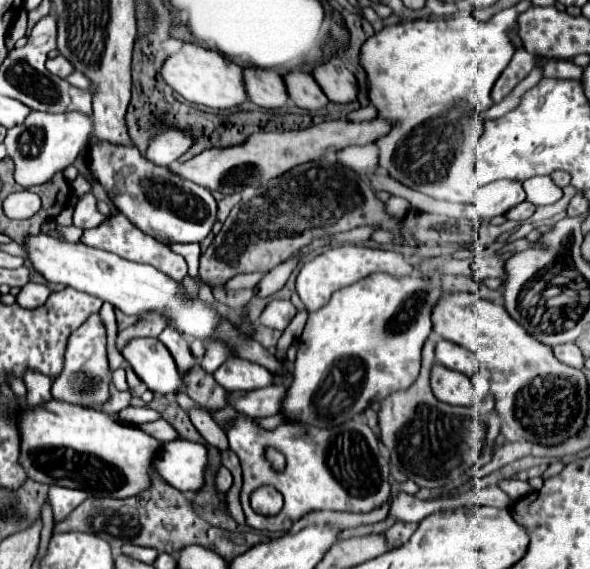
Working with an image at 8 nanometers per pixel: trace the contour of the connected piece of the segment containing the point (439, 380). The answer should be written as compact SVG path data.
M433 365L431 371L431 389L433 395L449 405L471 405L473 385L463 373L443 369L441 365Z

